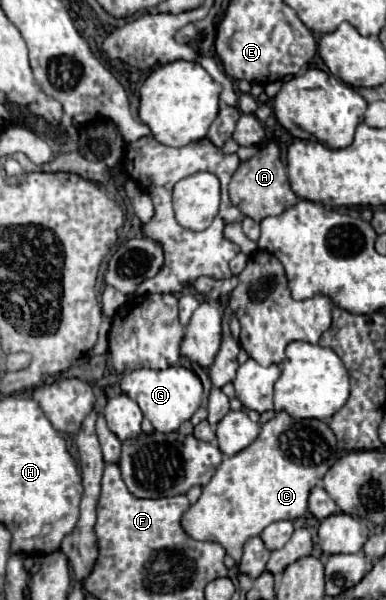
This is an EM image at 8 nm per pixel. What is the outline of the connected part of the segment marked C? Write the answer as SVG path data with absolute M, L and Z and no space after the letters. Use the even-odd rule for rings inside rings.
M279 411L261 427L259 437L247 449L221 461L211 481L203 487L199 501L183 515L181 525L197 541L221 543L239 563L249 537L257 537L275 521L293 521L305 515L309 491L323 479L337 457L337 439L325 421L293 419Z

